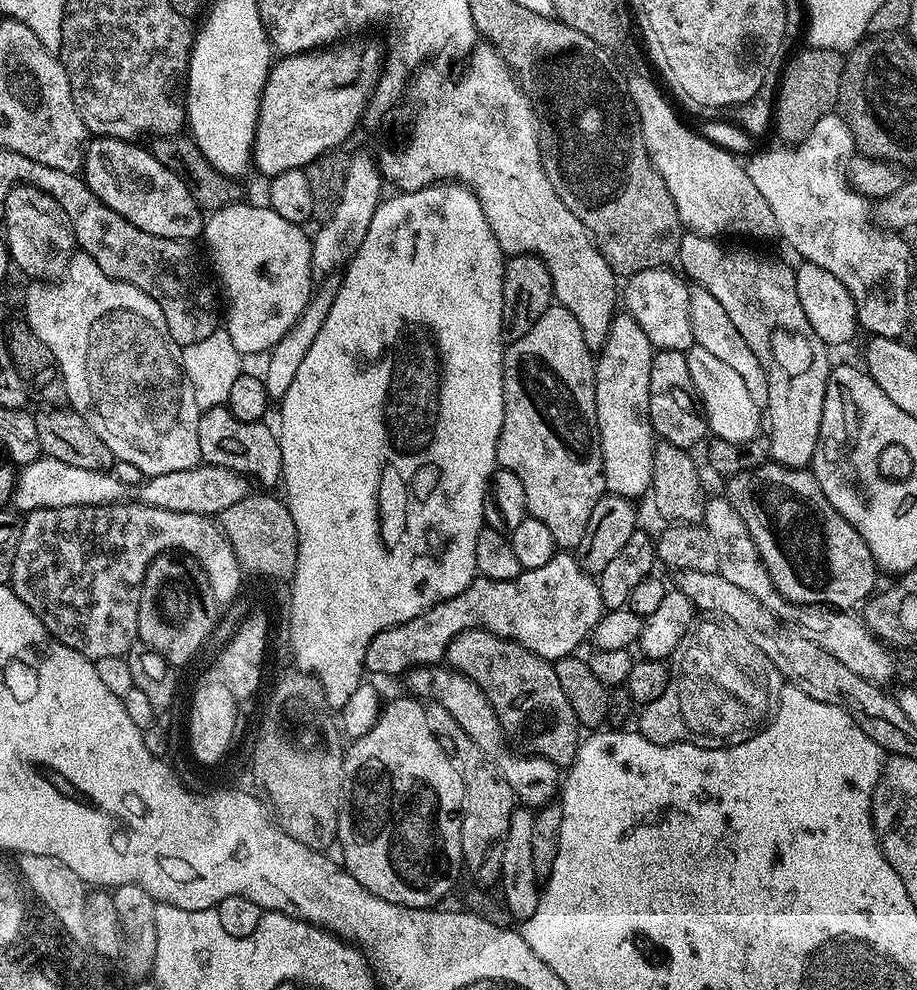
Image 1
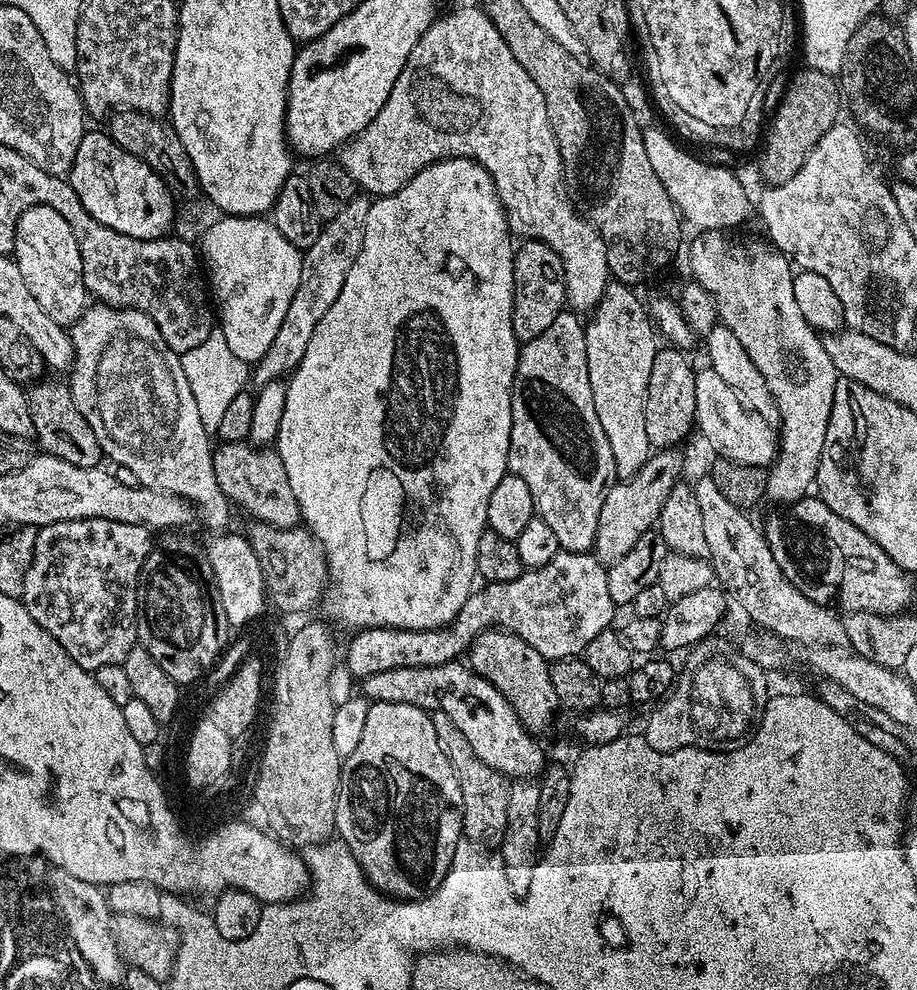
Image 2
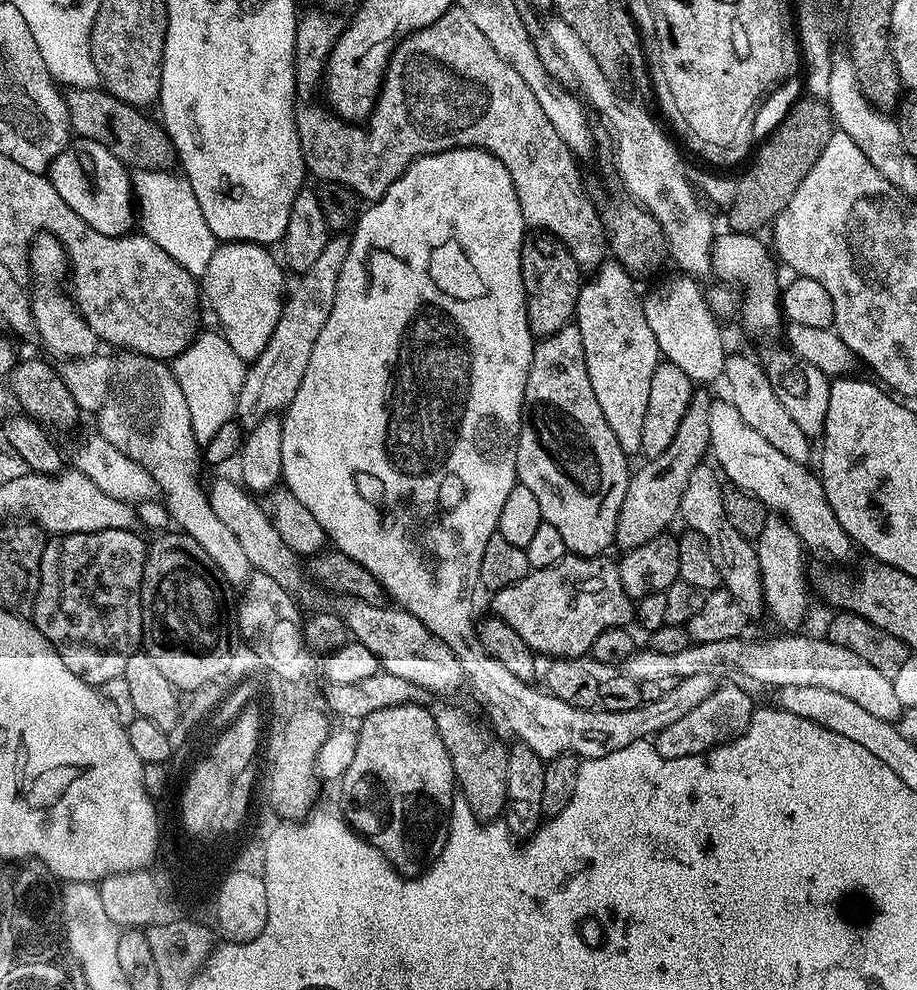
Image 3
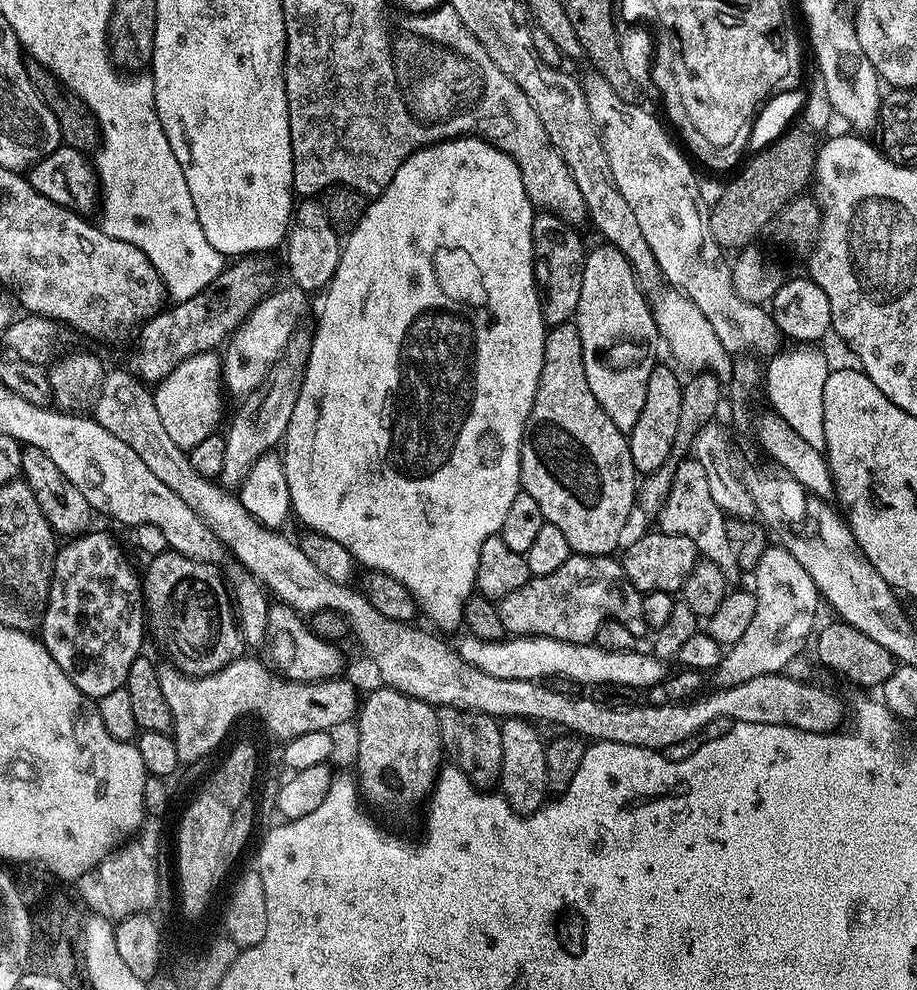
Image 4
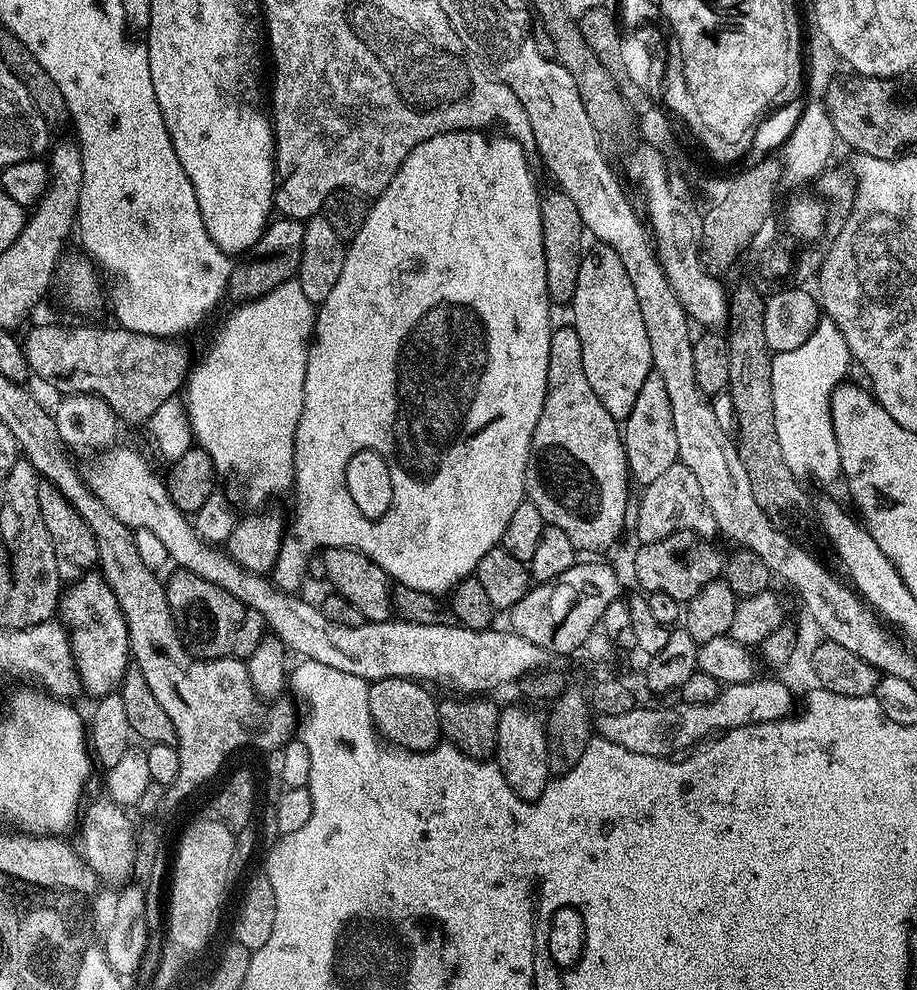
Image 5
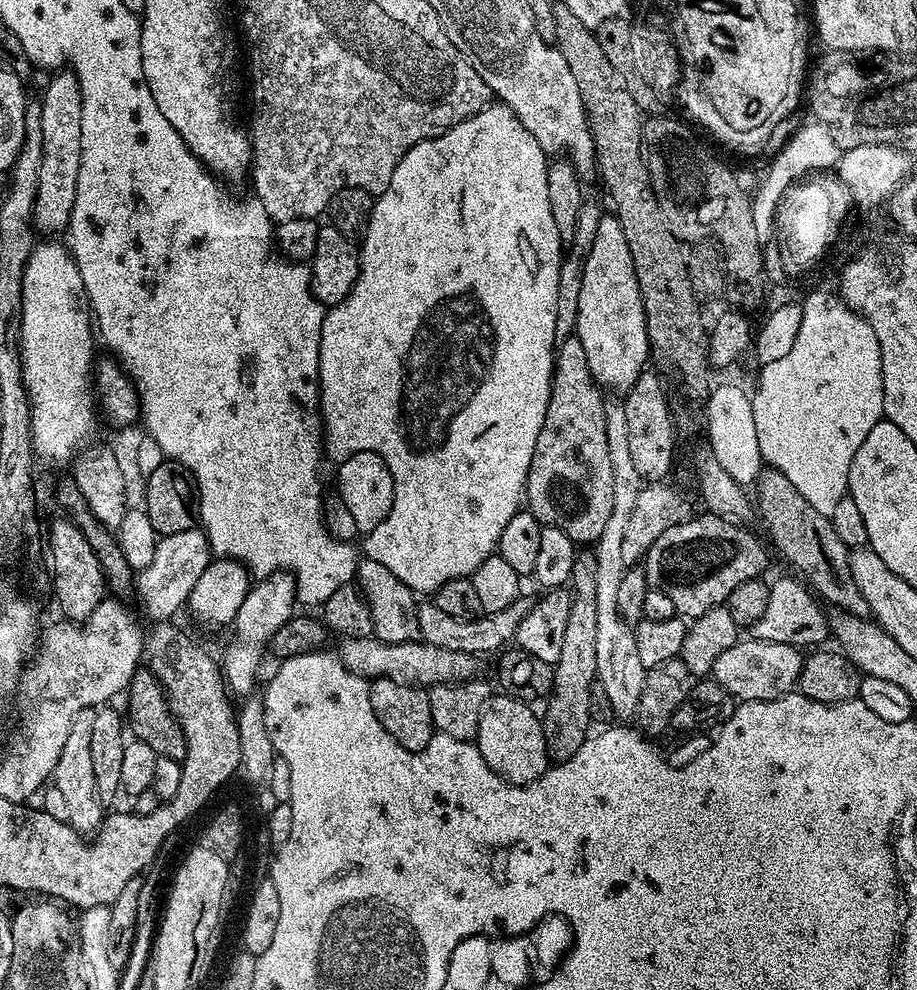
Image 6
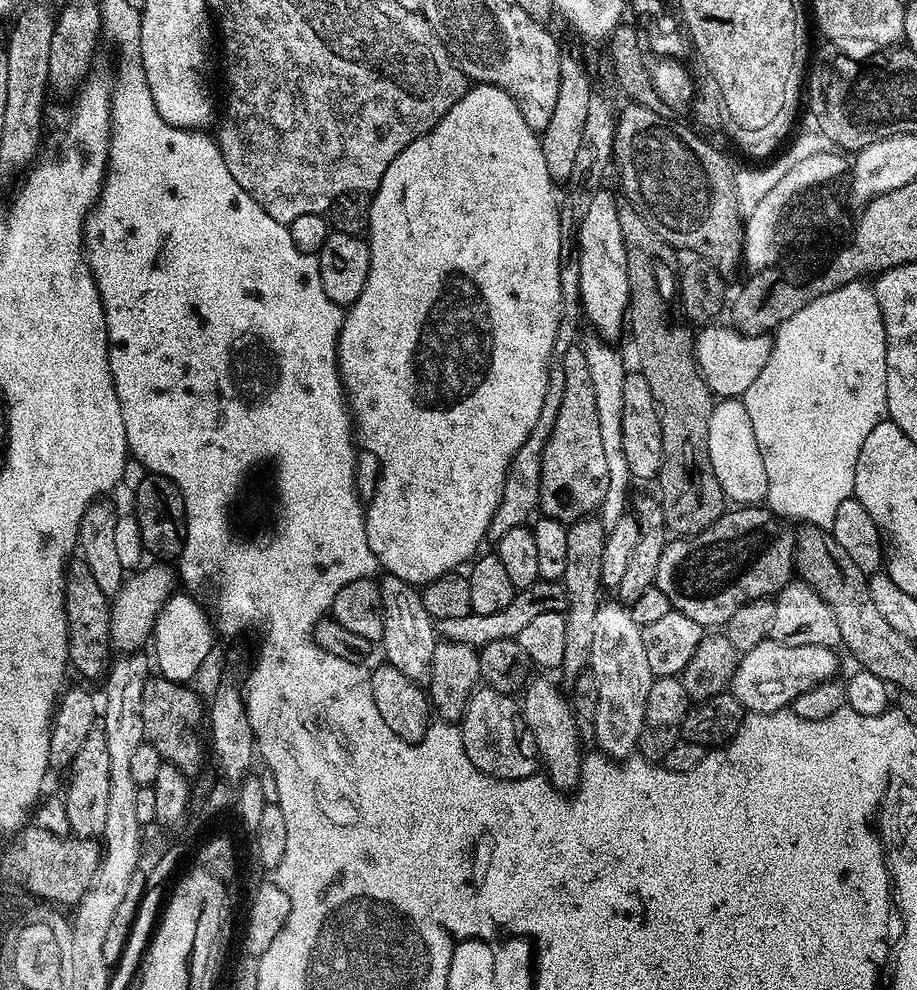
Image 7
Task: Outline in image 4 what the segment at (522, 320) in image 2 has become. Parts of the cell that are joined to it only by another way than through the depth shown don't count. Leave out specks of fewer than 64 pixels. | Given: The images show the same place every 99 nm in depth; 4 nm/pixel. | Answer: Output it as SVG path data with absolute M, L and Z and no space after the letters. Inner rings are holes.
M537 211L532 218L532 241L534 242L534 258L536 259L536 286L540 289L540 305L544 315L544 323L548 326L567 324L575 317L578 310L578 298L582 298L582 270L586 247L577 229L552 212Z

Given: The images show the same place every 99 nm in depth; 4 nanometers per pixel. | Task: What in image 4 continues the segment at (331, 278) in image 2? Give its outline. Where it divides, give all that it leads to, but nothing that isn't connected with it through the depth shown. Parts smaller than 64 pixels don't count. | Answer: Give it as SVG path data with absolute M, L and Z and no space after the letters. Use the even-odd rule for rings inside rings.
M297 330L292 335L292 343L289 344L288 349L280 355L276 365L269 368L262 391L255 399L248 402L253 402L253 404L246 405L233 418L228 432L223 433L226 442L226 459L222 462L222 470L218 477L219 483L223 487L229 490L239 489L241 482L244 481L250 470L250 466L254 466L256 459L264 452L275 449L283 441L286 426L290 426L290 414L294 414L294 402L298 402L298 394L304 381L304 368L308 364L311 345L312 332Z

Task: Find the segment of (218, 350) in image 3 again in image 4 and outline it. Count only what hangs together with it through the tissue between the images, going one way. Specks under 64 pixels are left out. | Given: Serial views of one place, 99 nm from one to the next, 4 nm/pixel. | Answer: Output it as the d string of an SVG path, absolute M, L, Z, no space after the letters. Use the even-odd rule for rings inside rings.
M213 351L202 352L174 366L165 379L157 383L153 391L158 416L166 434L174 444L185 451L202 442L203 438L213 435L222 416L223 363Z

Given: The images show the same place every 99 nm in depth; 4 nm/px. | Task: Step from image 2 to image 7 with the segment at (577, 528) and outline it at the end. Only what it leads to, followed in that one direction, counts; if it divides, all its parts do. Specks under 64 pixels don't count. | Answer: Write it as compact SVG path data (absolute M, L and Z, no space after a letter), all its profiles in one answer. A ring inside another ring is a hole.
M583 347L568 348L566 358L562 358L562 371L566 374L566 390L562 393L562 406L558 409L558 418L554 418L554 430L550 430L550 438L542 450L542 462L540 463L540 503L539 511L545 516L571 522L581 520L583 516L591 516L599 509L602 501L606 498L606 454L602 450L602 437L598 426L598 409L594 403L594 381L590 378L590 369L586 362L586 354Z

